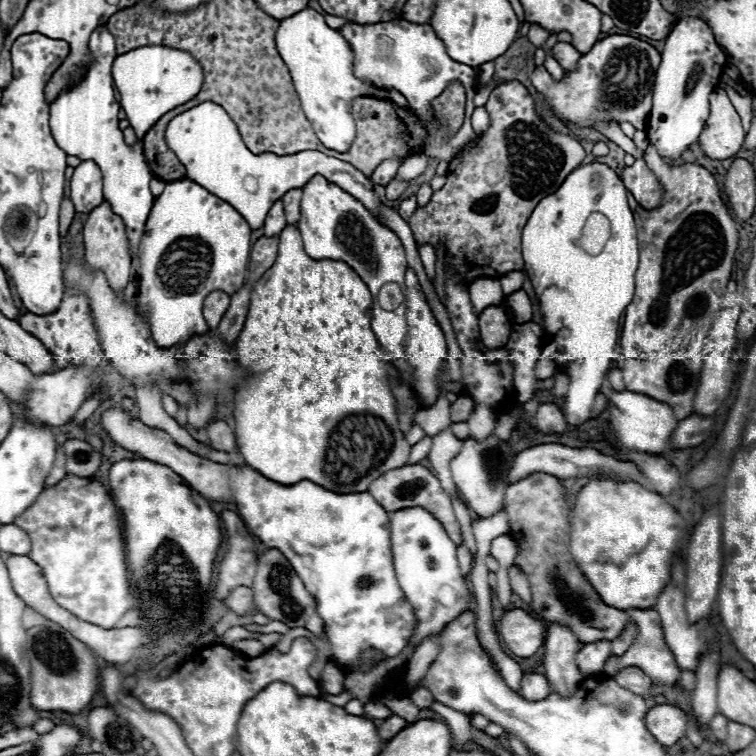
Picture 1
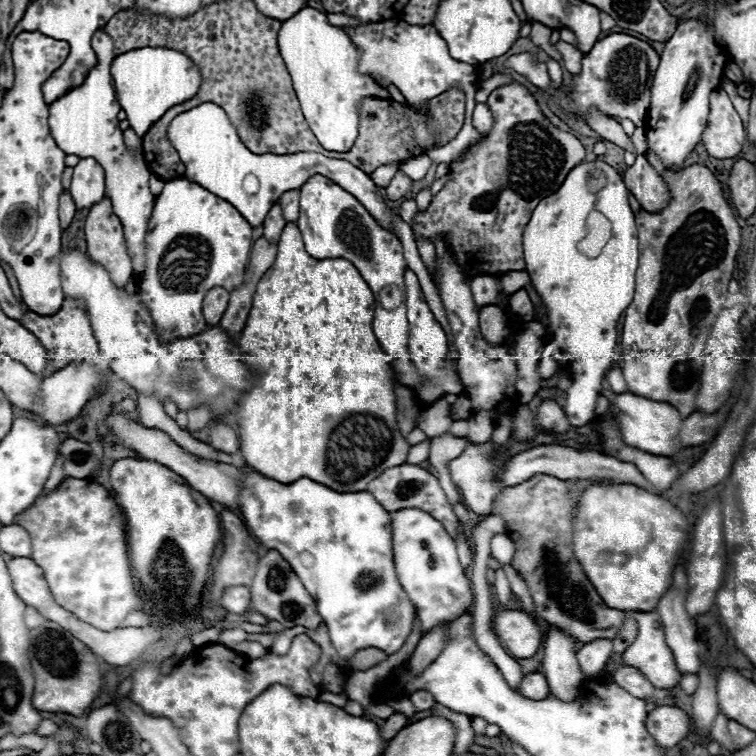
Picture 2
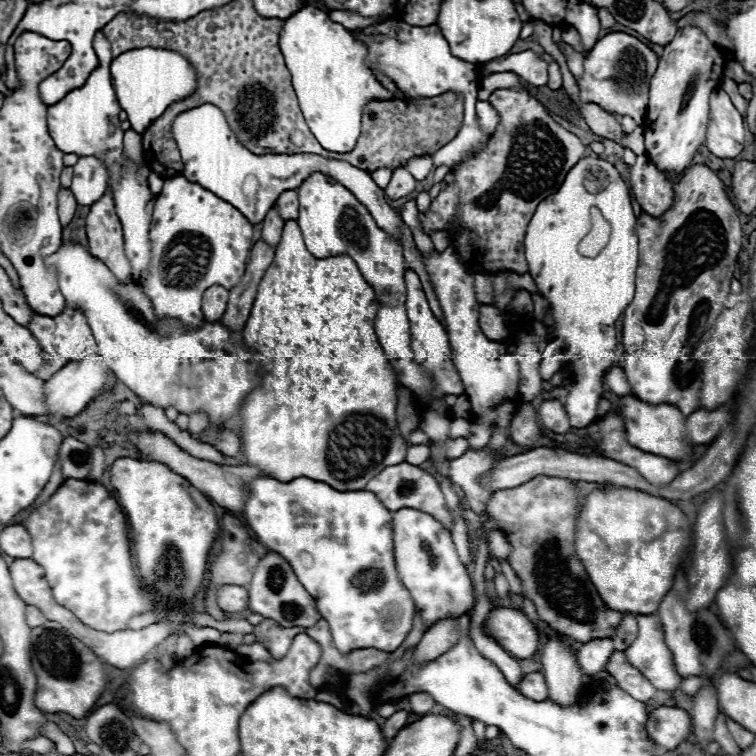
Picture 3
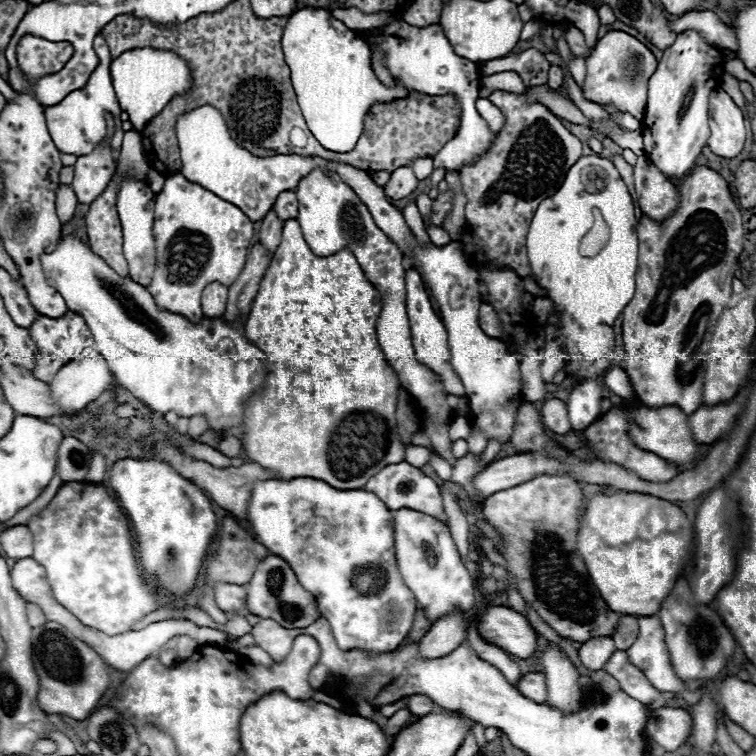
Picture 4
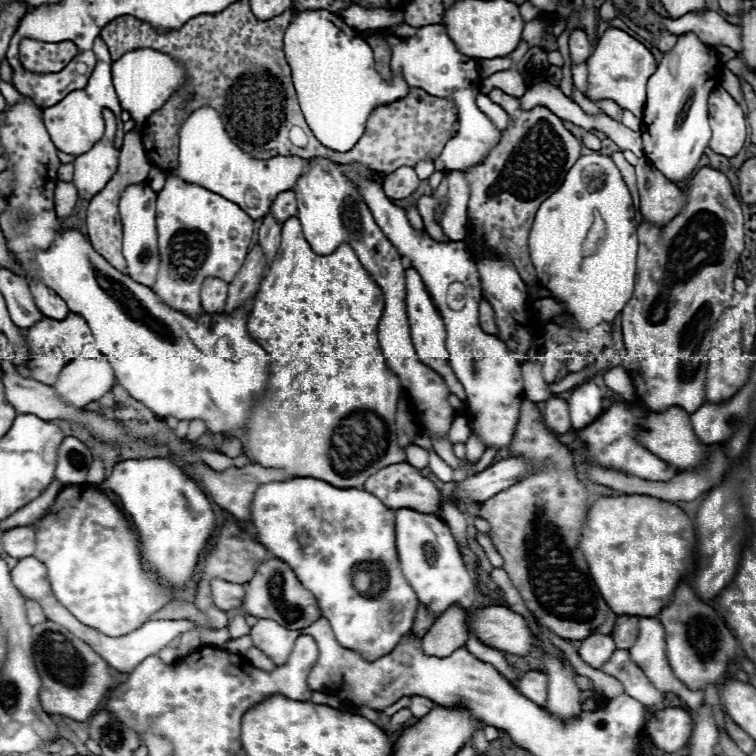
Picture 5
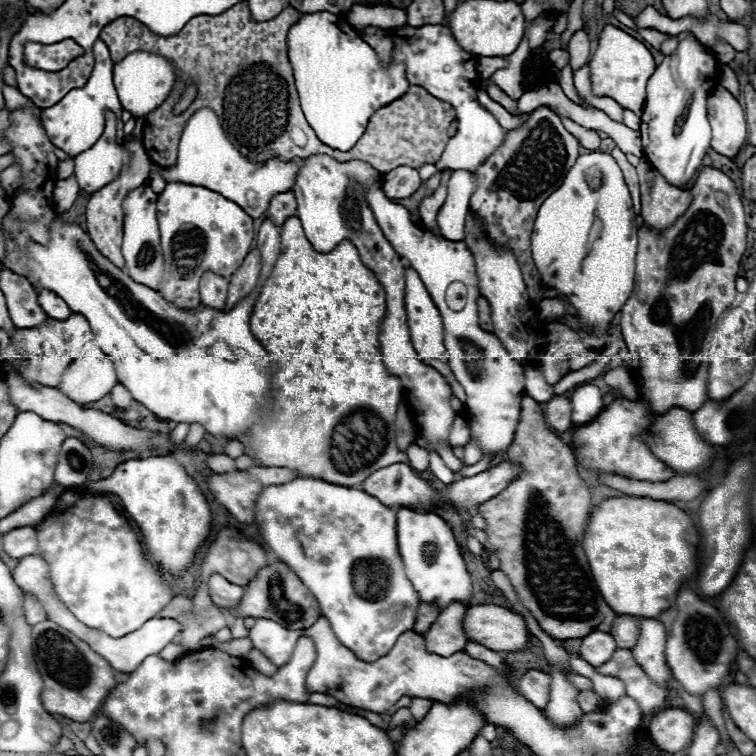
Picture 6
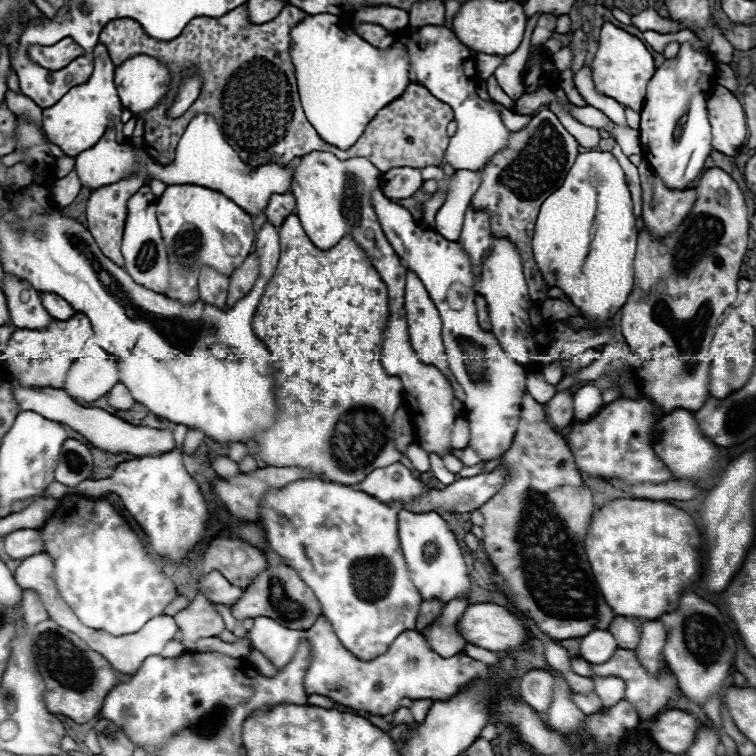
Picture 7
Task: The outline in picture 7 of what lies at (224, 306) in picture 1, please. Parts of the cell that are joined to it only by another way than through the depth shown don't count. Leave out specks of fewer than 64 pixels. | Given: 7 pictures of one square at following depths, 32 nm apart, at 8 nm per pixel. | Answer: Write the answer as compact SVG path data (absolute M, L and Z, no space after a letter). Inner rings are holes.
M210 266L200 268L200 298L212 306L224 308L226 306L226 292L228 292L228 276L216 272Z

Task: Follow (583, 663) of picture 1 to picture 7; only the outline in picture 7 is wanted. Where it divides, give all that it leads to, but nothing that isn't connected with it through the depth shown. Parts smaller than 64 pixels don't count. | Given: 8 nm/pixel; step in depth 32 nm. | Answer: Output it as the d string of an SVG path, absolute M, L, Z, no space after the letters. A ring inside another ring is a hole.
M592 630L580 640L580 654L590 664L606 662L616 652L616 648L618 644L608 630Z

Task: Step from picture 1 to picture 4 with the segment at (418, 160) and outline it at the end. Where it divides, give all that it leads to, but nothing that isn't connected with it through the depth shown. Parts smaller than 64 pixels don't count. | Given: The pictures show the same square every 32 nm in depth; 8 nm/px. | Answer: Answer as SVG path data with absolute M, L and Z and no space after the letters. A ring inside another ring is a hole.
M420 158L420 162L414 162L410 168L414 170L416 178L420 178L420 180L428 178L428 176L432 174L432 170L434 170L434 168L432 168L432 162L430 162L428 158Z

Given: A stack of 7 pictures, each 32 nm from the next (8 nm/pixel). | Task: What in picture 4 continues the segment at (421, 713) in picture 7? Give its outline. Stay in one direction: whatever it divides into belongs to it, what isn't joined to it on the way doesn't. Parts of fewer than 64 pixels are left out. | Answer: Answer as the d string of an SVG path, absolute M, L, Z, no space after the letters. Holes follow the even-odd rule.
M414 694L410 696L410 706L408 710L414 714L414 716L426 716L428 712L434 710L434 702L426 696L420 696L420 694Z

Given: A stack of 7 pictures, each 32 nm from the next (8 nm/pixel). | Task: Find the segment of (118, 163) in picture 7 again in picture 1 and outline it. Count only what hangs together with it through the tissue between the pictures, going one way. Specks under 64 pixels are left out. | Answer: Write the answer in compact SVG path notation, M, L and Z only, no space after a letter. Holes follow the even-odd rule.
M82 160L74 168L70 200L74 202L76 212L90 212L102 202L102 172L94 160Z

